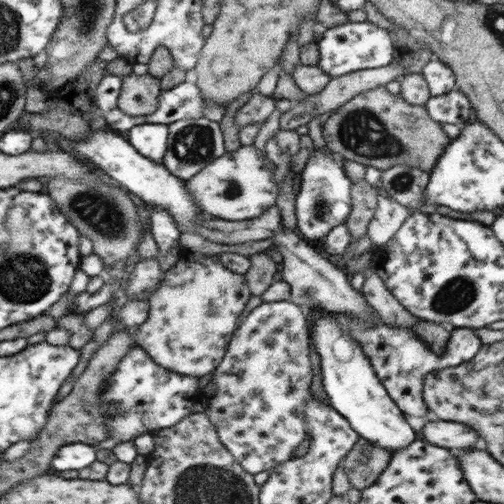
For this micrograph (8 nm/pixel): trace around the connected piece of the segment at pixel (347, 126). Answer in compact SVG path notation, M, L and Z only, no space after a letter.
M385 86L360 92L323 119L322 134L326 146L342 158L387 170L406 164L429 173L450 144L451 138L428 114L425 105L411 105L400 94L391 94Z

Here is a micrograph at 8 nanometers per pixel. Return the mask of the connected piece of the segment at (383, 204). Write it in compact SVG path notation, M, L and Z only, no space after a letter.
M381 195L379 206L369 222L367 236L376 248L386 245L412 212L393 199Z

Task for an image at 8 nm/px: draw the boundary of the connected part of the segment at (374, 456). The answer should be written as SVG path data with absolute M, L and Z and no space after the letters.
M358 437L356 445L345 456L342 469L348 475L350 486L363 491L379 480L380 473L388 466L393 453L374 446L364 437Z

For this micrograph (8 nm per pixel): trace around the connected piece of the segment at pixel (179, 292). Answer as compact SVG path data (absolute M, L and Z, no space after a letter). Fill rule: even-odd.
M182 252L176 264L163 274L162 284L157 286L148 299L149 316L135 328L134 337L137 338L137 345L162 368L186 376L204 377L214 371L224 358L230 339L238 328L238 318L252 297L250 291L248 282L244 282L244 276L238 276L237 272L226 267L219 255L206 256L201 253ZM210 307L216 310L214 316L208 314Z

